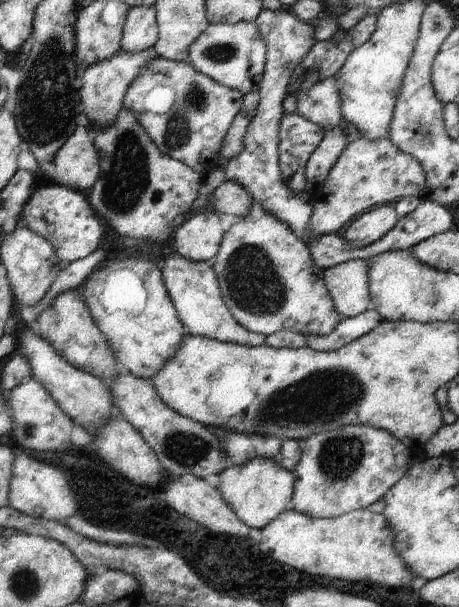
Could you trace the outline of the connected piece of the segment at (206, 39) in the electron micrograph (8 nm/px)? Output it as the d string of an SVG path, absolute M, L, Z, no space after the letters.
M254 23L209 24L204 34L200 34L188 50L189 63L218 84L240 90L244 95L259 90L267 49Z

